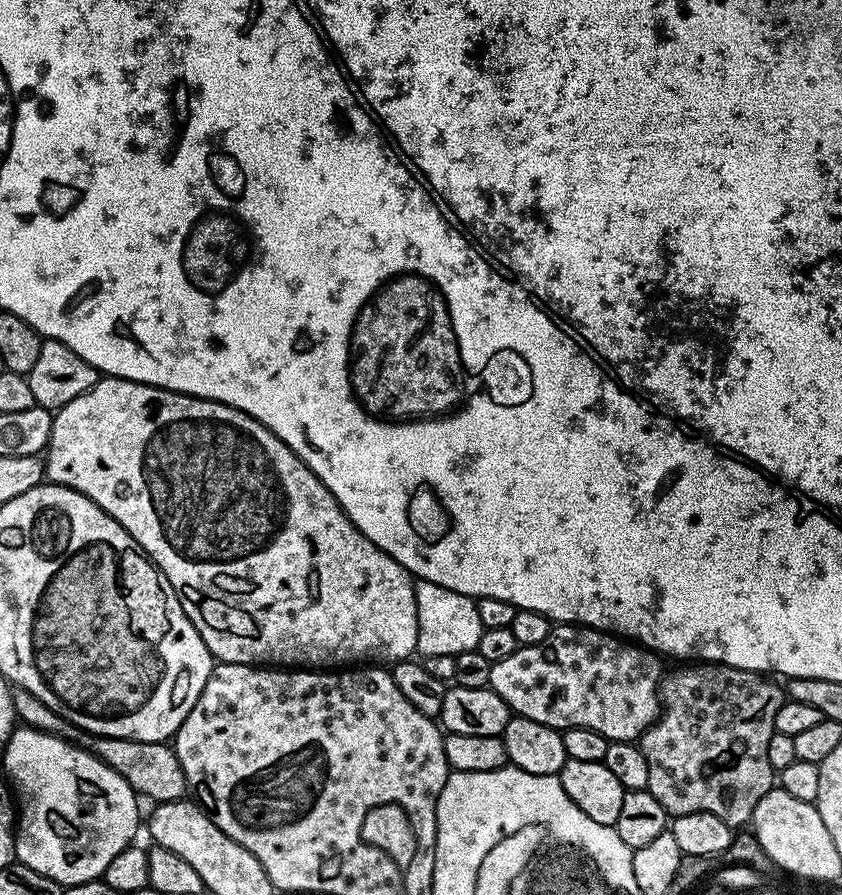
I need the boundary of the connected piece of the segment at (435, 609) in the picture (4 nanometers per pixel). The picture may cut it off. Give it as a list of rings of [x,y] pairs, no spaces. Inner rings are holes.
[[[416,580],[415,585],[414,598],[418,618],[416,652],[427,657],[476,651],[478,638],[485,630],[478,618],[476,600],[471,596],[458,594],[454,590],[446,590],[446,586],[438,586],[438,582]]]

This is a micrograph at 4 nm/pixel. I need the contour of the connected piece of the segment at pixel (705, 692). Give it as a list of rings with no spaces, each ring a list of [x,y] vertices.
[[[688,662],[685,668],[676,668],[672,673],[665,675],[660,682],[660,715],[640,736],[638,741],[642,754],[646,758],[646,766],[650,766],[650,782],[647,791],[668,811],[669,817],[681,816],[682,814],[694,814],[705,812],[706,814],[718,814],[722,822],[733,826],[747,825],[754,814],[754,806],[768,791],[774,787],[774,773],[770,766],[770,758],[766,758],[766,746],[770,746],[770,738],[776,731],[776,715],[783,706],[786,692],[783,687],[775,684],[775,679],[759,672],[751,672],[745,668],[735,668],[729,664],[714,664],[711,662]]]

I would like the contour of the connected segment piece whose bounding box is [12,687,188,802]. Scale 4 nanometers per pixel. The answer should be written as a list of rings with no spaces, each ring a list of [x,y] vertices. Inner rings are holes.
[[[12,688],[12,705],[16,711],[17,721],[21,725],[37,728],[40,732],[50,732],[54,736],[62,736],[65,740],[79,741],[83,747],[89,749],[102,762],[106,762],[115,772],[122,774],[122,778],[141,797],[149,796],[152,802],[165,800],[179,800],[185,795],[188,783],[184,777],[182,766],[176,757],[175,747],[161,742],[138,742],[126,738],[114,738],[113,736],[93,736],[90,732],[81,732],[66,718],[62,718],[50,706],[46,706],[30,694],[30,690]]]

